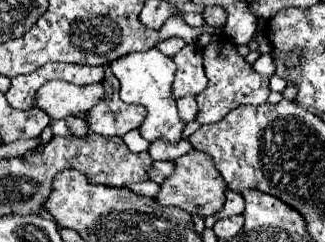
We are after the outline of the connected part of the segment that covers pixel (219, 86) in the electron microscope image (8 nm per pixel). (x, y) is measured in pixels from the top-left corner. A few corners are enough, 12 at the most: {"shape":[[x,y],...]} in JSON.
{"shape":[[230,40],[202,48],[208,86],[196,96],[200,124],[242,104],[264,104],[268,76]]}

